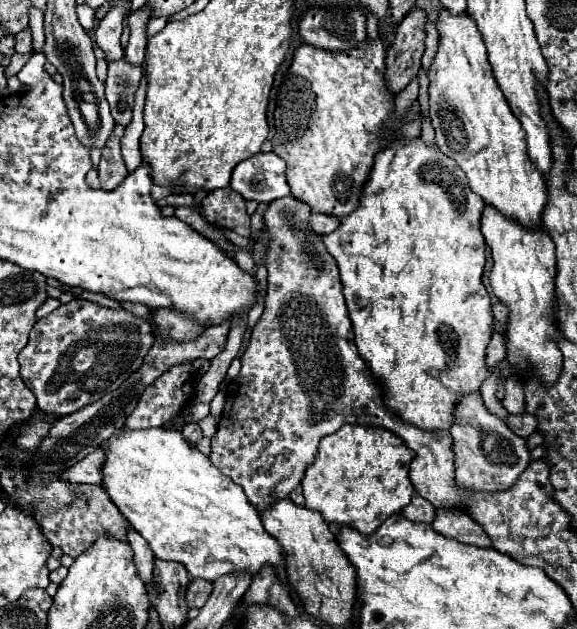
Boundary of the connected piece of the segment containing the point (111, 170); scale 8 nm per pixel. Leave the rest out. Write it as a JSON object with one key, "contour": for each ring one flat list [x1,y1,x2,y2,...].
{"contour":[[115,125,113,133,109,135,109,143,105,143,105,147,101,151,101,163,99,163,97,171,99,171,101,187,107,191,117,187,127,177,127,169,125,169,125,163,121,157,123,131,125,131,123,125]]}

